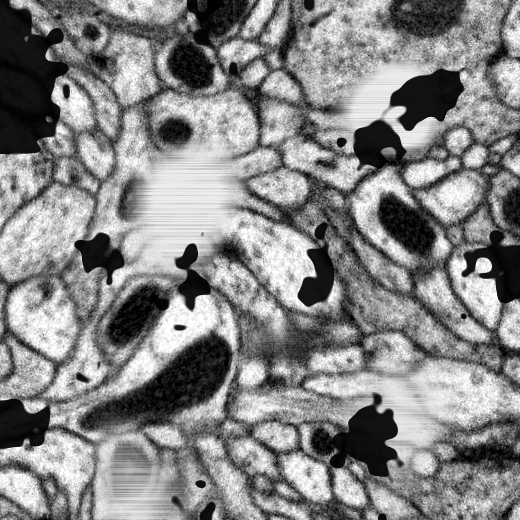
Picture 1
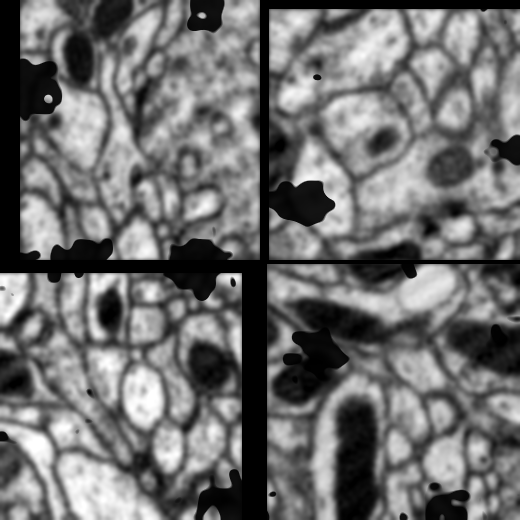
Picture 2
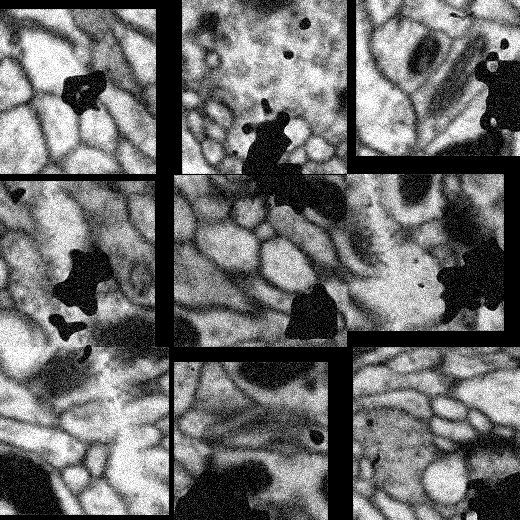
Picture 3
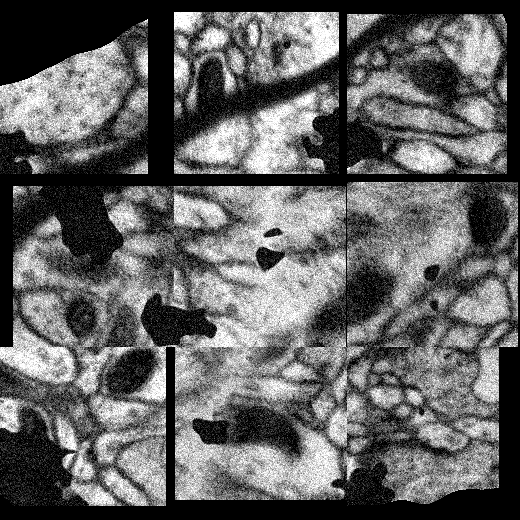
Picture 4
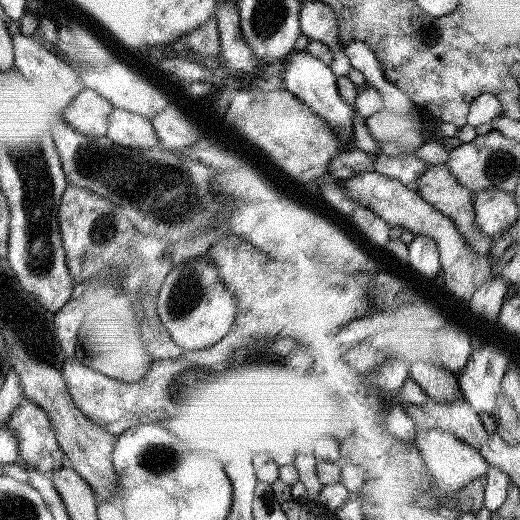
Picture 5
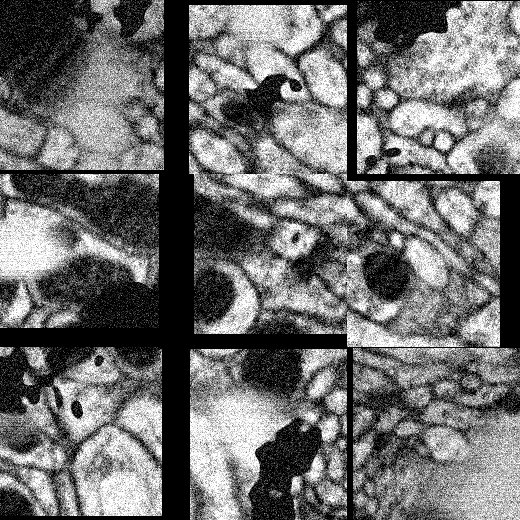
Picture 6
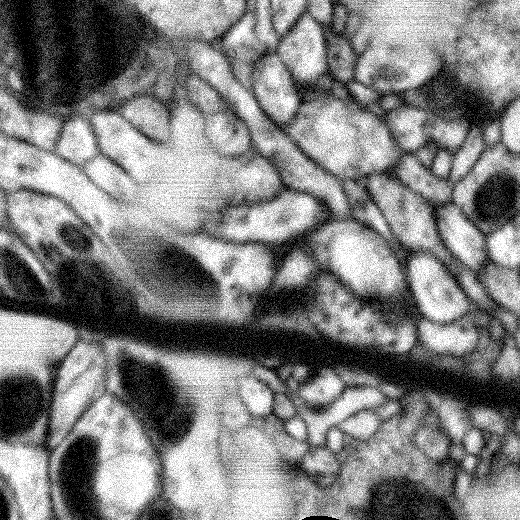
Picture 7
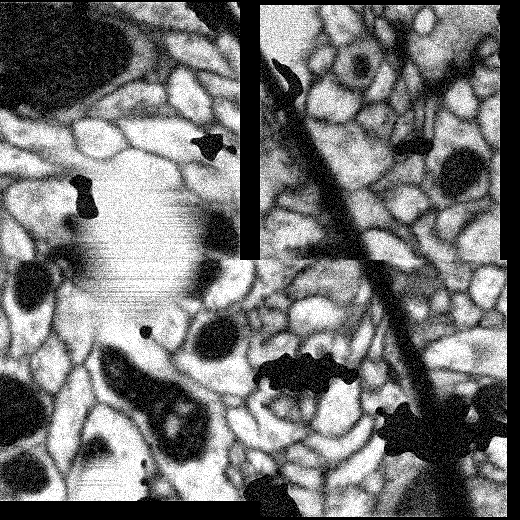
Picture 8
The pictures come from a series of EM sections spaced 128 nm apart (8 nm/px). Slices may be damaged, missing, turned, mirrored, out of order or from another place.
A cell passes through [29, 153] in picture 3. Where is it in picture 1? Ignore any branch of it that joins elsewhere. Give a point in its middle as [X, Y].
[1, 159]

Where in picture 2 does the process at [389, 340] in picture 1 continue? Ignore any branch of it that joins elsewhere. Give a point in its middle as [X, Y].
[68, 429]

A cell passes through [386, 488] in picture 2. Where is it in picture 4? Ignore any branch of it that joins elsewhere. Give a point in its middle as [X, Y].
[344, 426]

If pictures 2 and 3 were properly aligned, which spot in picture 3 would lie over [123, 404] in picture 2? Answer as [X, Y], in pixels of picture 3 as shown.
[281, 291]

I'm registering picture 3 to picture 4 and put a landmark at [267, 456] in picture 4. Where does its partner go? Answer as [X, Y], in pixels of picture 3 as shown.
[8, 506]

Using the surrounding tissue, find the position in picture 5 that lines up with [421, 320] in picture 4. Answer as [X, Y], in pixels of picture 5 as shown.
[386, 339]

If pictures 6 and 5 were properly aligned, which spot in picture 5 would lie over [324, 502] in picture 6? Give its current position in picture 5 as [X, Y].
[284, 483]

